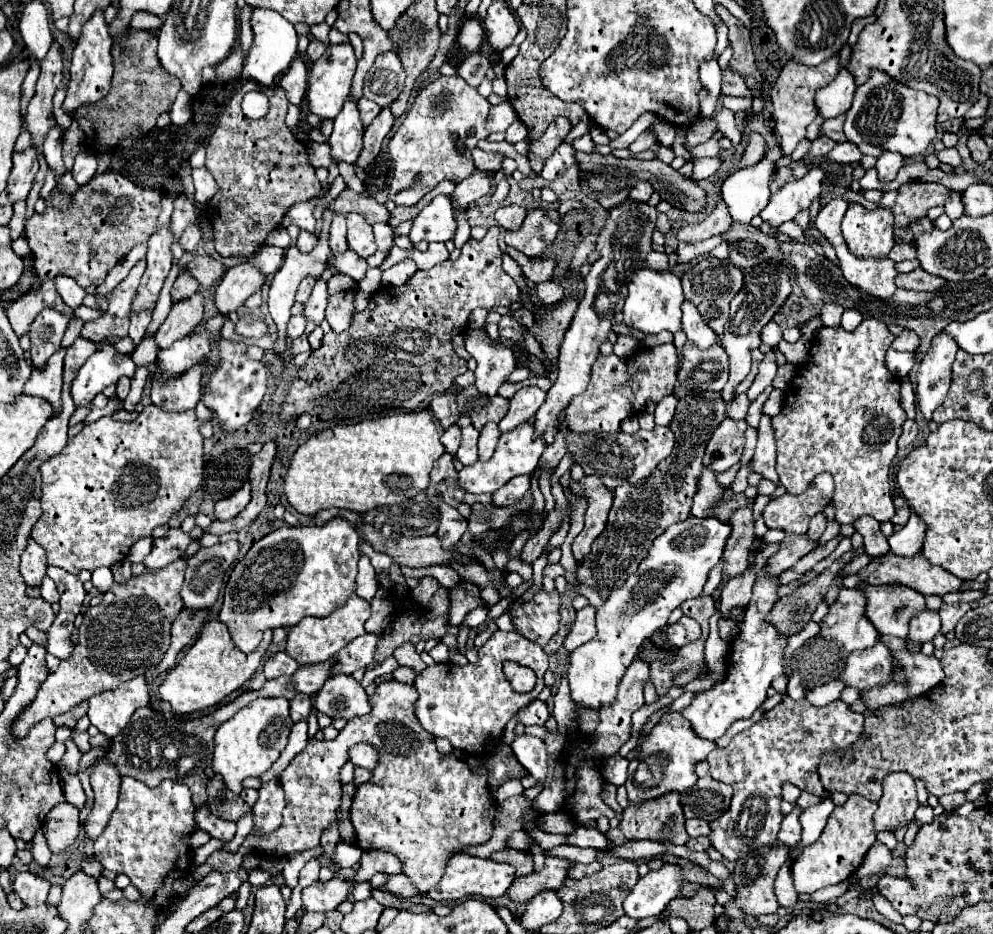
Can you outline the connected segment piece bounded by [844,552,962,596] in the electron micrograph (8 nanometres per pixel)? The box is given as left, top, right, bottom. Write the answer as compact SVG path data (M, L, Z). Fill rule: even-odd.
M886 552L884 556L876 556L870 560L870 564L856 572L856 574L848 574L844 578L844 586L846 588L858 588L858 582L866 582L866 584L906 584L918 592L922 592L924 596L944 596L948 592L956 592L960 590L962 586L962 580L952 576L950 572L946 572L944 568L938 568L934 564L930 564L924 556L912 556L912 558L906 558L906 556L894 556L892 552Z

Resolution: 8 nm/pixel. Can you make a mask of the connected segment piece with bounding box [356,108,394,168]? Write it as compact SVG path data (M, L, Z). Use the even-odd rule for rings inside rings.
M384 108L384 110L380 112L378 120L374 120L374 122L366 128L366 132L364 132L364 146L362 146L362 152L360 152L358 160L356 160L356 166L366 168L366 166L378 156L380 146L382 146L382 140L384 140L386 134L390 132L392 124L394 124L394 116L392 116L390 108Z

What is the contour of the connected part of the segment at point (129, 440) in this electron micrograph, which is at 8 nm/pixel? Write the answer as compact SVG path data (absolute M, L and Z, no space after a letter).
M146 406L134 422L118 422L112 416L102 416L100 420L84 426L78 436L68 440L62 454L54 456L52 460L48 460L40 466L40 472L42 472L42 498L40 498L42 516L40 516L38 524L32 528L32 538L34 538L34 542L38 542L46 550L48 566L58 566L70 574L78 574L80 570L92 572L98 566L114 566L116 562L122 562L138 538L150 536L152 530L160 524L168 524L168 520L174 514L178 514L182 510L182 506L186 504L186 500L198 490L198 484L202 480L202 468L204 468L204 464L202 464L202 442L204 442L204 438L200 434L194 410L178 414L178 412L164 412L156 406Z

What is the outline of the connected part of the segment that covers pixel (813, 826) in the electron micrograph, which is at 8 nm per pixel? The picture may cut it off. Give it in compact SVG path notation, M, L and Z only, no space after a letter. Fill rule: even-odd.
M826 796L820 804L802 810L802 816L800 816L802 842L800 842L800 846L792 852L792 858L796 858L806 846L814 844L814 842L820 838L820 834L822 834L826 822L828 822L828 816L830 816L832 810L834 810L834 802L832 802L830 796Z

